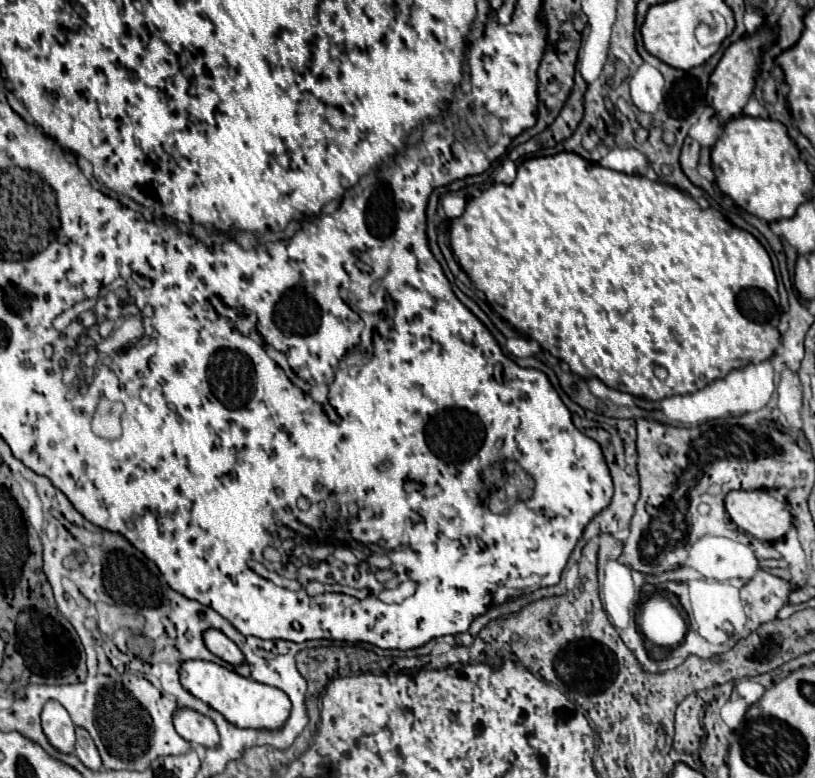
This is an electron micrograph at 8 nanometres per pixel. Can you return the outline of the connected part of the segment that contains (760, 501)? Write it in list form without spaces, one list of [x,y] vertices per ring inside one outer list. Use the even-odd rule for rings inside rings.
[[[764,490],[730,492],[726,496],[726,510],[740,530],[762,542],[782,540],[792,526],[788,506]]]

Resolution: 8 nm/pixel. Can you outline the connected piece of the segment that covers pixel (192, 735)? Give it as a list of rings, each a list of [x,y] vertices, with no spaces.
[[[180,708],[174,714],[174,726],[176,732],[190,744],[200,744],[204,748],[218,748],[220,736],[210,718],[188,708]]]

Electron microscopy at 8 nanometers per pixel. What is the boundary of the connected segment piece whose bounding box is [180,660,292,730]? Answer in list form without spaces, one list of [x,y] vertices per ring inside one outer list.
[[[192,660],[182,664],[180,668],[180,684],[196,698],[206,702],[212,710],[220,712],[230,724],[246,730],[278,730],[284,728],[288,716],[290,716],[290,700],[288,696],[272,686],[258,684],[252,678],[242,678],[236,672],[230,672],[214,662],[202,662]]]

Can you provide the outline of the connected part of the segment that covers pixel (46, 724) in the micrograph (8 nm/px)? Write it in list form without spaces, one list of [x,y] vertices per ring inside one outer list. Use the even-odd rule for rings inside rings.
[[[50,700],[42,710],[42,730],[48,738],[48,742],[58,752],[74,752],[74,724],[68,716],[68,712],[54,700]]]

